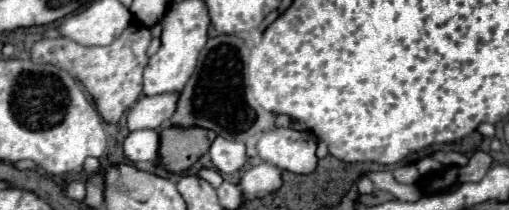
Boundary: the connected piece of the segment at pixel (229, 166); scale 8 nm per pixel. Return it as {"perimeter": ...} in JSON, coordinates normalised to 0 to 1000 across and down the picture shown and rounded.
{"perimeter":[[[424,652],[424,671],[417,681],[409,729],[417,748],[417,776],[424,786],[424,805],[436,833],[440,824],[464,824],[464,814],[472,814],[483,786],[483,767],[487,767],[483,690],[468,681],[468,671],[440,662],[440,652]]]}

